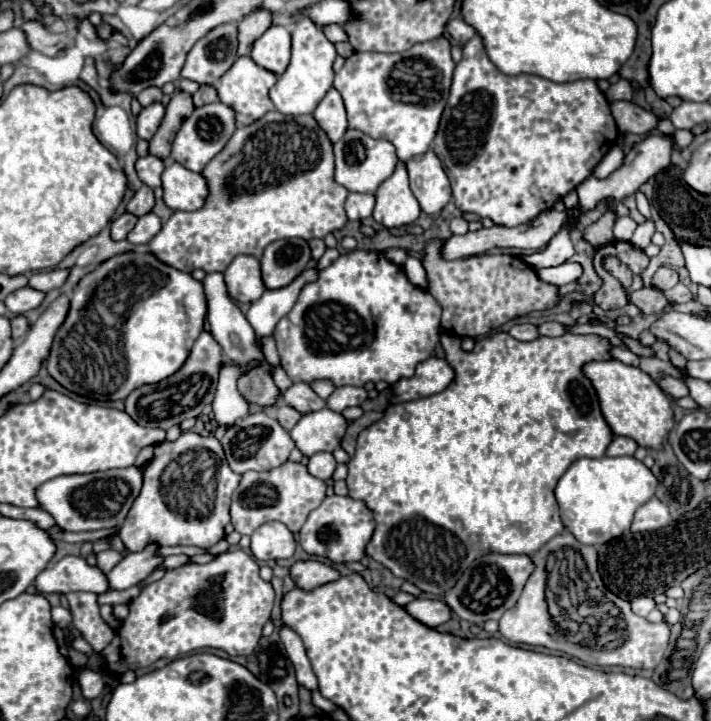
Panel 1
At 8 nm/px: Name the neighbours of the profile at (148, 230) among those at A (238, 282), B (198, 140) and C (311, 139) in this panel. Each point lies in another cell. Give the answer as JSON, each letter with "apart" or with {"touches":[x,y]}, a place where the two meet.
{"A":"apart","B":"apart","C":{"touches":[156,234]}}

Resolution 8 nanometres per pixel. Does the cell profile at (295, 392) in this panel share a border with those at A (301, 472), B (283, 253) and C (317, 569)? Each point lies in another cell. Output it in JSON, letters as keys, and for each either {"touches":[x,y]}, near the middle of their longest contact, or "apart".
{"A":"apart","B":"apart","C":"apart"}

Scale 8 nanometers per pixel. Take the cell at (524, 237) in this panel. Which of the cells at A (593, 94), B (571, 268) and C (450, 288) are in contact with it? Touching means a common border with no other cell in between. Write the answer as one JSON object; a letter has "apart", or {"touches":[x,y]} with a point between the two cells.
{"A":{"touches":[525,222]},"B":"apart","C":{"touches":[468,256]}}

